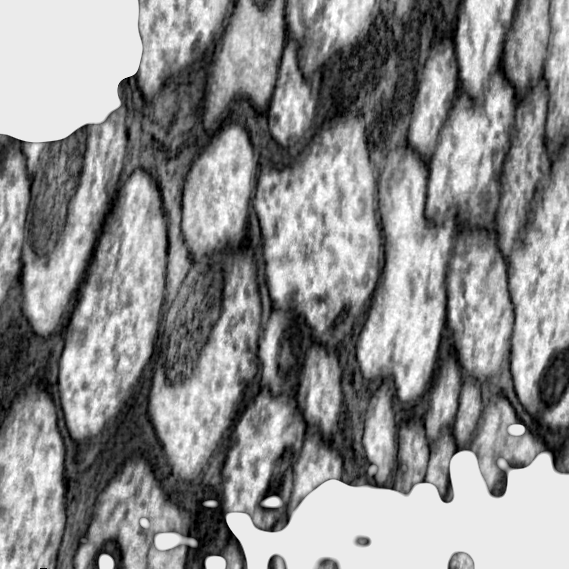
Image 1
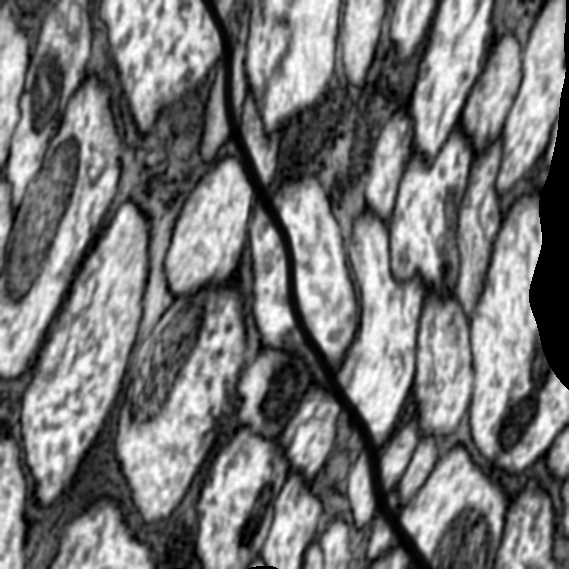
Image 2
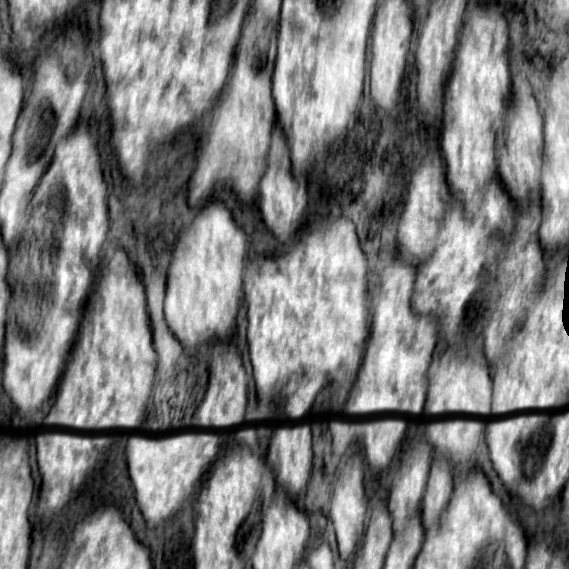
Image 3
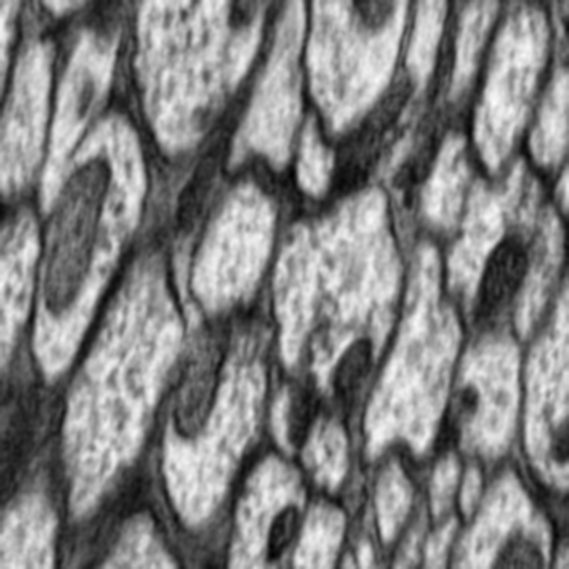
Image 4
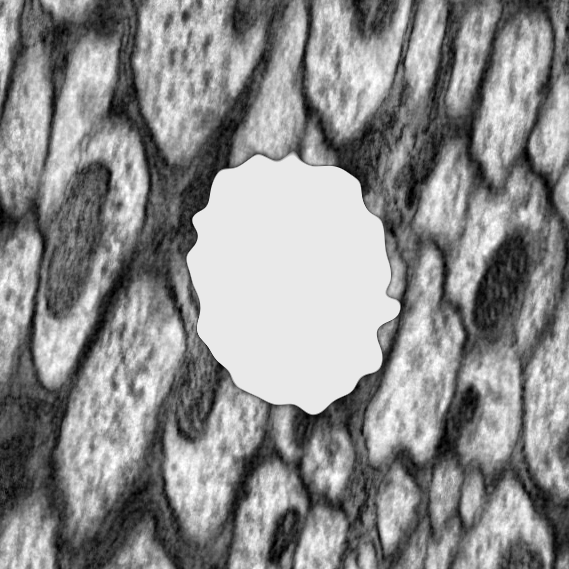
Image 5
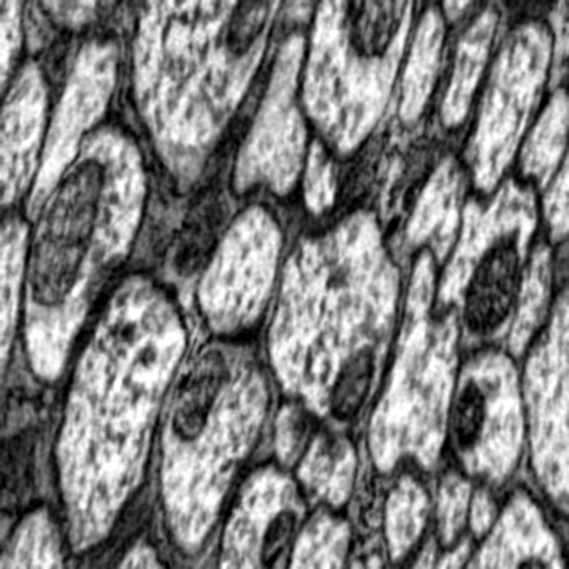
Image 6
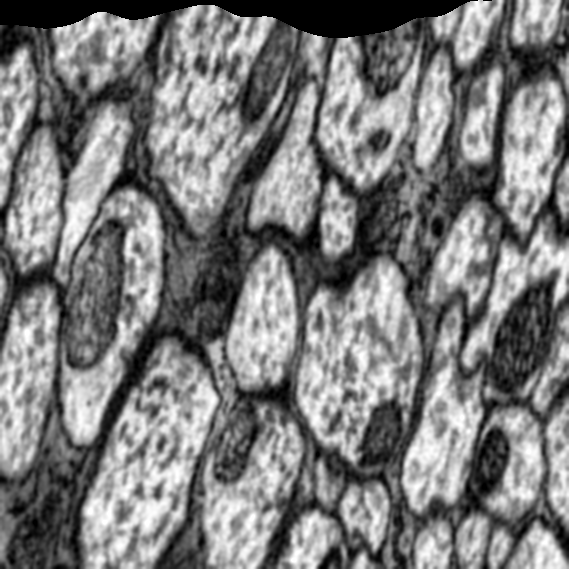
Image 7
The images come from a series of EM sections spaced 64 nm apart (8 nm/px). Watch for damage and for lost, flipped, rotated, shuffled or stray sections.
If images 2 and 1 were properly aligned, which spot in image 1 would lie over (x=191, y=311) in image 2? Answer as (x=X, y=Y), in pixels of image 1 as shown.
(x=213, y=280)

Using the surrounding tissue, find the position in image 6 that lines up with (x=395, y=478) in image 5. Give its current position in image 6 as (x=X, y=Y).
(x=399, y=482)

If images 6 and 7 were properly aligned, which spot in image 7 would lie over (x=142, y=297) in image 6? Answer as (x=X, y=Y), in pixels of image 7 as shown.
(x=175, y=350)

